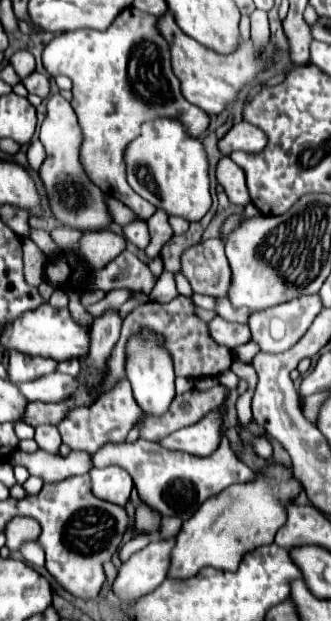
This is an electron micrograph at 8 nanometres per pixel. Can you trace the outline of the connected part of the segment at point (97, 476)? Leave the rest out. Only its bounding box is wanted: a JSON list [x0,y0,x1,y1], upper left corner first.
[92,467,132,505]

